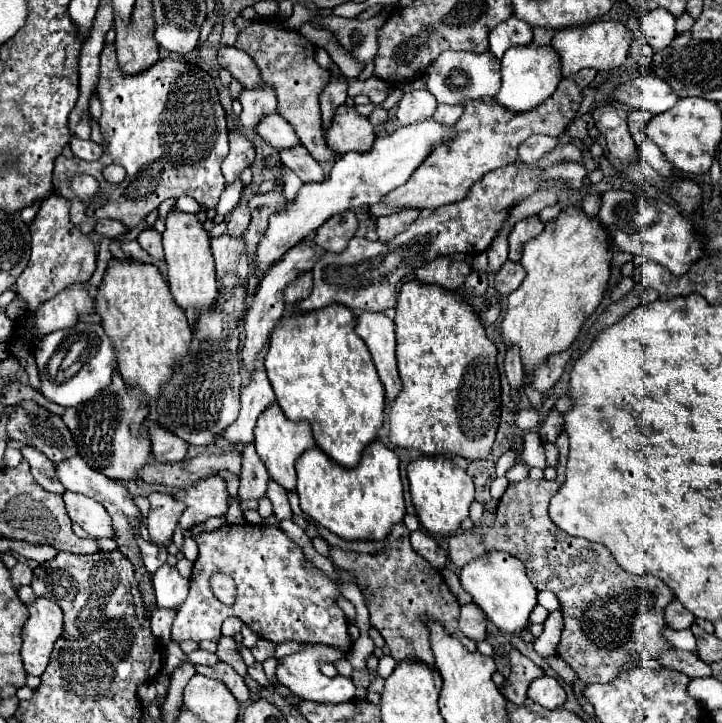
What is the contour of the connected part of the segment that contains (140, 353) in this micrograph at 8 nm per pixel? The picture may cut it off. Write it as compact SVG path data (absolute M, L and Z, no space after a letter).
M110 259L104 279L94 297L96 313L102 317L104 333L116 351L118 371L124 381L138 387L148 401L156 399L172 369L188 353L192 329L184 311L176 305L166 279L154 265L134 259Z

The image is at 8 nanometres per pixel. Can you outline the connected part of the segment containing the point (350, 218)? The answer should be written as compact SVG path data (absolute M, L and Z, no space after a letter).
M344 211L336 217L330 217L314 235L312 241L322 247L324 251L340 253L348 247L348 241L356 235L358 229L358 219L354 211Z

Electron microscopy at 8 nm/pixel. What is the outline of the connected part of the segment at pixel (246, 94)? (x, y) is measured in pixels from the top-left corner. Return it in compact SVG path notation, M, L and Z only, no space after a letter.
M262 83L256 89L242 89L240 103L242 103L240 123L242 123L244 131L248 131L248 135L252 135L252 133L256 133L256 125L258 125L260 117L276 111L276 93L270 85Z

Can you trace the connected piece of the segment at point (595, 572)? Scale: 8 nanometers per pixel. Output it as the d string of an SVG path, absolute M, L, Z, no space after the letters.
M560 433L556 447L560 449L560 461L556 467L558 477L554 481L524 479L520 483L510 483L498 503L494 525L474 527L452 535L448 553L452 563L458 567L494 549L512 553L524 561L526 573L537 591L552 591L560 599L564 631L558 655L586 685L608 683L618 675L622 665L656 659L662 649L672 647L664 637L660 637L660 629L666 625L664 605L668 605L674 595L662 579L654 575L638 577L626 573L608 549L598 543L590 543L588 539L572 537L552 525L552 519L548 517L548 503L566 479L566 433Z

